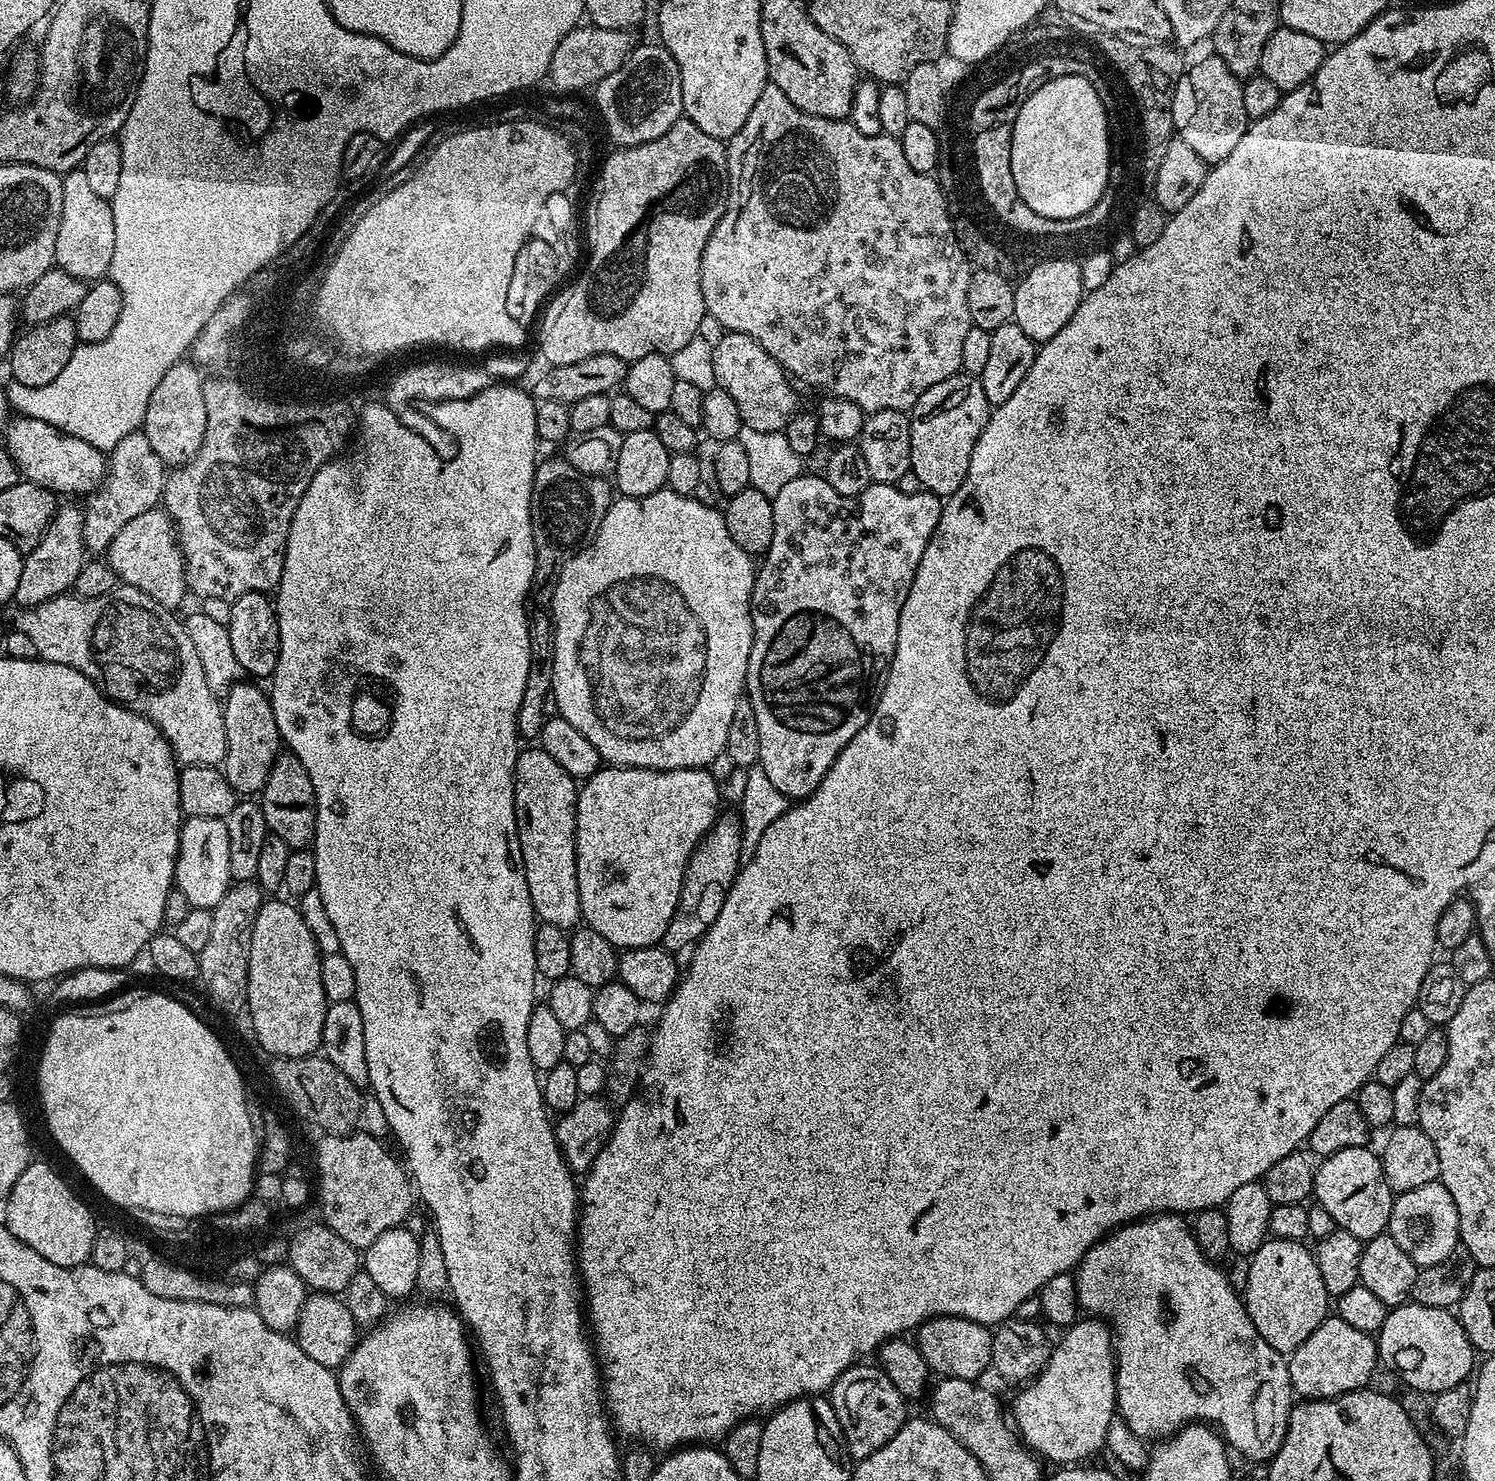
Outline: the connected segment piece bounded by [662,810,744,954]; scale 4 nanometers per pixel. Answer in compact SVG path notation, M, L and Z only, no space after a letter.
M721 811L712 828L690 854L690 862L686 866L682 882L682 894L678 898L674 918L670 918L670 926L666 926L662 941L662 947L667 952L680 954L683 948L691 949L704 937L706 930L710 930L714 918L722 914L722 906L730 894L730 886L734 886L736 876L740 873L743 851L739 815L735 811Z

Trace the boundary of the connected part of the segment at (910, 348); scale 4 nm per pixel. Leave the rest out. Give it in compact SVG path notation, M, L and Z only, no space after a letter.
M770 82L762 90L762 94L758 94L758 102L754 102L754 110L750 110L750 118L746 118L746 122L742 122L742 130L738 130L738 134L734 134L731 140L727 141L726 151L728 153L728 187L724 213L718 226L714 226L714 230L706 242L706 250L702 250L702 270L700 271L704 310L711 319L713 316L728 332L746 334L750 338L754 338L754 342L758 342L758 346L762 346L762 350L766 350L766 354L770 354L770 358L774 358L784 367L789 377L795 378L797 381L800 379L802 383L809 384L812 388L821 388L828 396L841 396L844 400L854 402L865 414L871 414L878 410L908 412L918 402L918 398L922 398L922 394L926 394L926 390L930 390L930 386L938 386L938 382L946 382L946 378L957 375L961 371L962 342L966 338L966 330L973 327L970 306L966 306L970 265L964 252L960 249L960 244L949 232L948 203L937 177L927 172L914 170L914 166L910 166L910 162L906 162L906 154L902 154L902 146L897 137L883 134L879 136L862 134L862 130L858 130L852 125L851 119L831 120L830 118L818 118L814 114L806 114L802 110L798 110L798 106L794 106L794 102L790 102L790 98L786 98L786 94L782 94L782 90L778 90L776 84Z

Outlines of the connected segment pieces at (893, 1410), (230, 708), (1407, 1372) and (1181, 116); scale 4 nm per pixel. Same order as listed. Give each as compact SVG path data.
M857 1362L846 1369L837 1380L832 1383L830 1399L832 1409L838 1418L838 1426L844 1435L844 1445L848 1447L848 1455L853 1461L859 1462L870 1458L874 1450L882 1450L894 1434L904 1424L900 1411L906 1407L906 1399L886 1378L886 1374L872 1362Z
M248 682L252 684L236 684L228 692L228 697L223 697L224 717L226 718L226 758L222 765L224 777L230 782L234 791L244 798L252 798L263 792L264 783L274 766L276 757L282 751L282 741L278 722L274 722L274 710L272 702L267 691L259 688L259 683Z
M1415 1302L1398 1304L1389 1311L1386 1322L1382 1322L1379 1335L1378 1356L1383 1367L1385 1364L1402 1383L1409 1384L1416 1392L1435 1394L1459 1388L1468 1375L1468 1379L1473 1375L1478 1356L1455 1311Z
M1207 55L1193 64L1191 61L1180 76L1172 99L1172 126L1175 135L1211 166L1223 162L1226 154L1238 146L1250 121L1242 102L1244 85L1241 77L1233 74L1222 58Z

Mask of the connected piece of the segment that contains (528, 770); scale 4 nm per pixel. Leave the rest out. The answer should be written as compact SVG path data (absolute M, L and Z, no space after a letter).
M533 746L519 753L514 770L514 810L518 826L518 842L522 850L522 862L526 870L526 886L530 890L530 902L540 924L572 930L581 923L580 895L578 894L578 866L576 865L576 797L577 781L573 780L546 750Z

